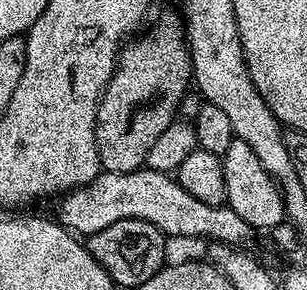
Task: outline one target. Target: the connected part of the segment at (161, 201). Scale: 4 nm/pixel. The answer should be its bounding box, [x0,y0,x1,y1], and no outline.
[58,169,254,245]

